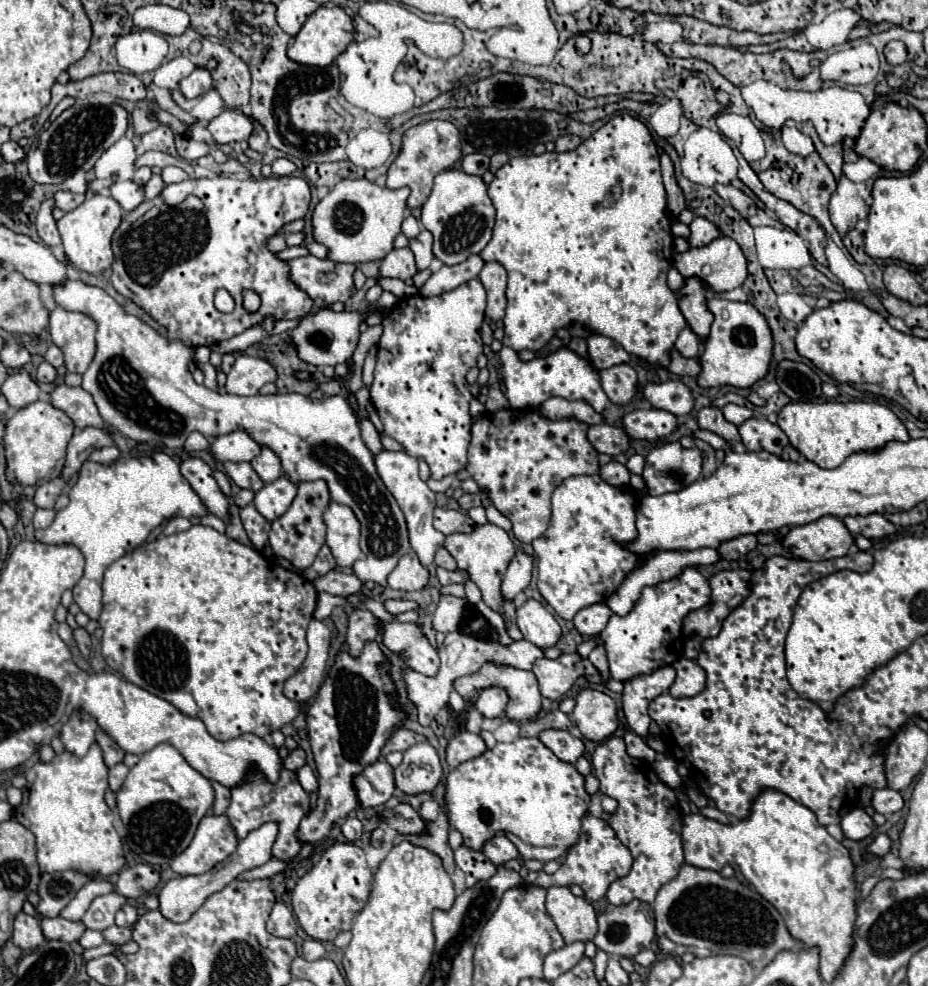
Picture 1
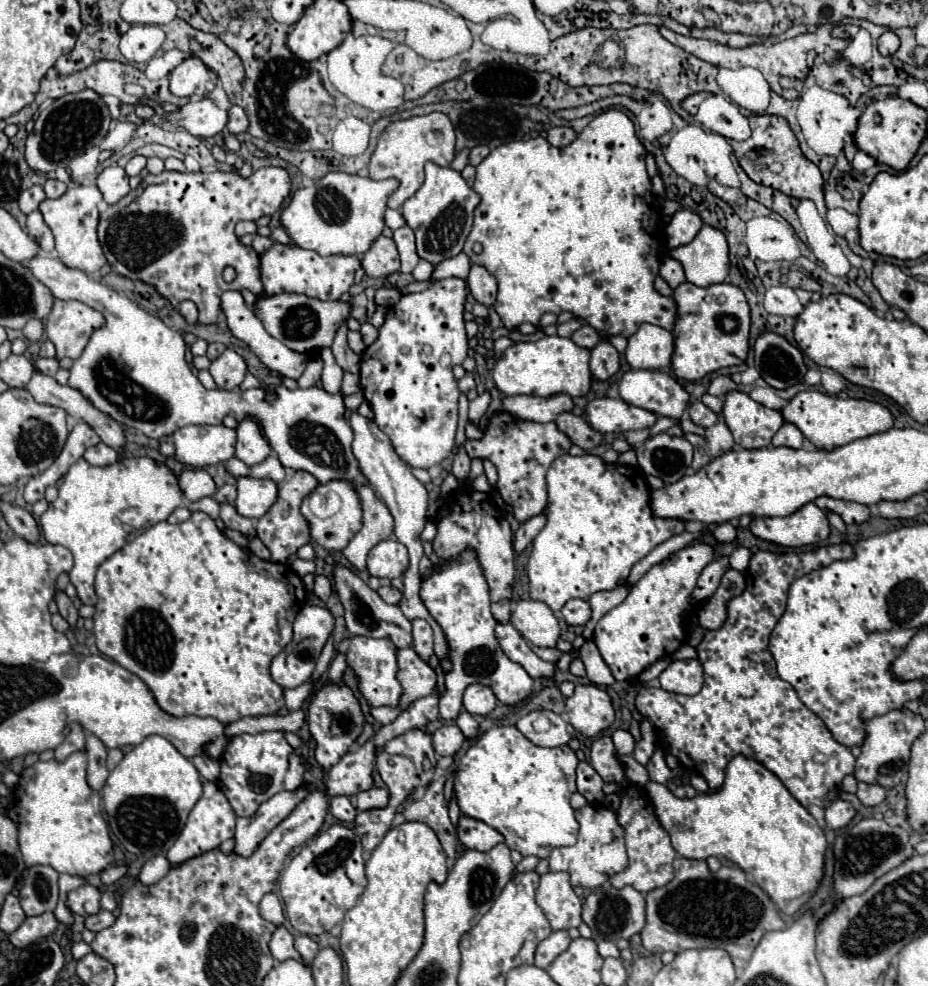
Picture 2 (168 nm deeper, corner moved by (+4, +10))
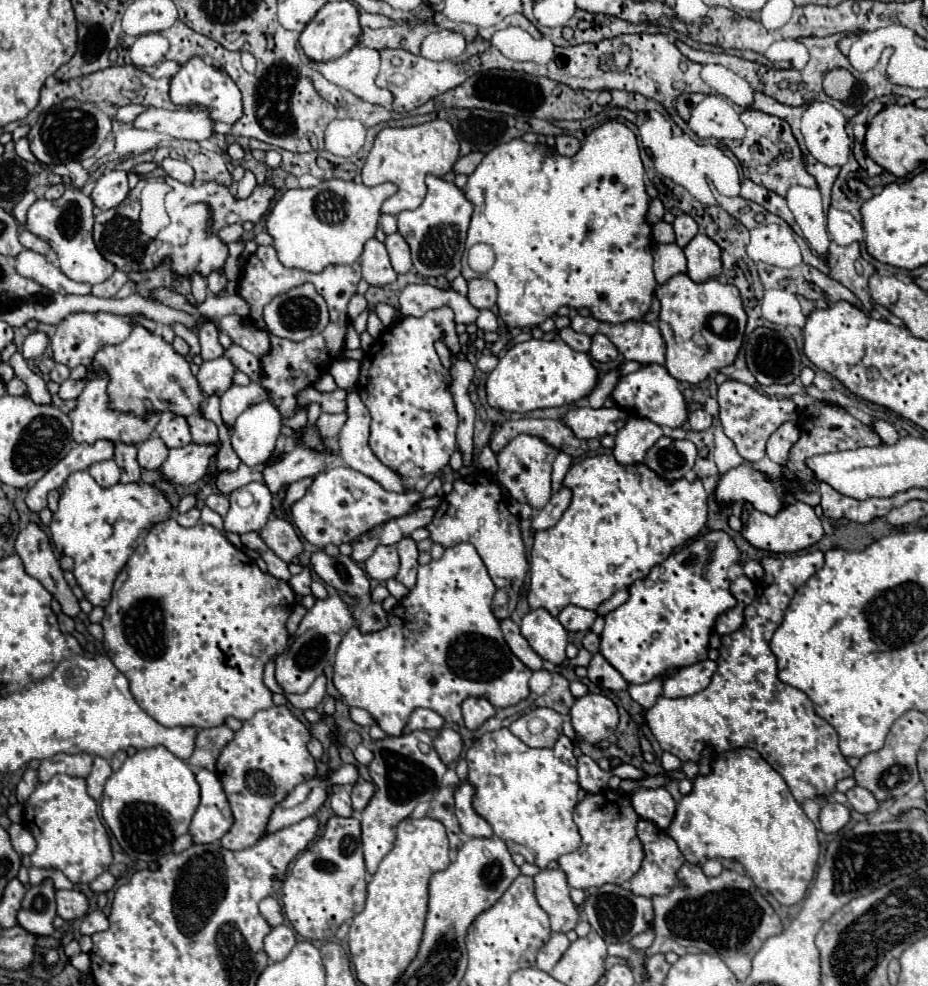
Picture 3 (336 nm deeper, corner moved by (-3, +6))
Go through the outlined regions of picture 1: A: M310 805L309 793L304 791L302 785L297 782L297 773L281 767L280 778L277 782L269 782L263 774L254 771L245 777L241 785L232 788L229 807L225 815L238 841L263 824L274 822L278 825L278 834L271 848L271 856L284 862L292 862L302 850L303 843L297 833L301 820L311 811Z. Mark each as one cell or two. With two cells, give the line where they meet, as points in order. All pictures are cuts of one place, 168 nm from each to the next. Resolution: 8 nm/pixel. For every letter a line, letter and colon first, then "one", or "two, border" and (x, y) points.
A: one

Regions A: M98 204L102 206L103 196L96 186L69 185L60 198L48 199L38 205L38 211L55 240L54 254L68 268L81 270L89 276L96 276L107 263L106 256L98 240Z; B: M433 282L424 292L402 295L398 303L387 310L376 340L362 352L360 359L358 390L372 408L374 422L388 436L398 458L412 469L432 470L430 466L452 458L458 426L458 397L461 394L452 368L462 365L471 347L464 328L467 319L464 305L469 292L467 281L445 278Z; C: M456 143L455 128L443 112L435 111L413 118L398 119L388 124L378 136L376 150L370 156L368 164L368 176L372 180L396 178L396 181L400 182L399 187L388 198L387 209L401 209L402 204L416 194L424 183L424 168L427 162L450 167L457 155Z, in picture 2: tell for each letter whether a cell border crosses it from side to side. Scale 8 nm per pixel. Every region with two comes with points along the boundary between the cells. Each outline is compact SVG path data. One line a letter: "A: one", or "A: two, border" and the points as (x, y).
A: one
B: one
C: one

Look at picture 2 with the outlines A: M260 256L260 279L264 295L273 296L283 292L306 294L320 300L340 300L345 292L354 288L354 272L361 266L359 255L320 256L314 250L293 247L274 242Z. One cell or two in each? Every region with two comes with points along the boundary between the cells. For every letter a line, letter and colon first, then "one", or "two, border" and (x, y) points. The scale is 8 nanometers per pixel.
A: one

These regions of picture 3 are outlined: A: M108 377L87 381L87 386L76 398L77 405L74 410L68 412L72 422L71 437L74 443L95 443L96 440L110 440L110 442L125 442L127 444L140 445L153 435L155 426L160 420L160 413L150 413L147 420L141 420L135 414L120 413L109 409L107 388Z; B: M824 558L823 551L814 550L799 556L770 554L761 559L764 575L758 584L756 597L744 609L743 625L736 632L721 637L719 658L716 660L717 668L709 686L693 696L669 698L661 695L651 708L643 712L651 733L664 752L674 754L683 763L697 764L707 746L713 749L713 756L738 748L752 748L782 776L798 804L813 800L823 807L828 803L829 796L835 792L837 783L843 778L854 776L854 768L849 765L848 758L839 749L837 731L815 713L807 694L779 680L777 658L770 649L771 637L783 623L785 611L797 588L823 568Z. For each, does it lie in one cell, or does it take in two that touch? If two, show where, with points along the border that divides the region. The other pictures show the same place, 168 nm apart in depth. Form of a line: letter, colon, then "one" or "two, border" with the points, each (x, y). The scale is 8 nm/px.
A: one
B: one

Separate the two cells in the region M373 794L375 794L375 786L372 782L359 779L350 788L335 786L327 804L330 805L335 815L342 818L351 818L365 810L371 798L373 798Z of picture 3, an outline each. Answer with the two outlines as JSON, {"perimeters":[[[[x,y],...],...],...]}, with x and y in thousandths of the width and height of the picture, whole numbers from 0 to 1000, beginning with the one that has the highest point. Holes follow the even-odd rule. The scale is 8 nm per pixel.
{"perimeters":[[[[387,790],[387,792],[376,800],[379,819],[381,825],[386,827],[398,816],[400,809],[402,809],[402,805],[404,805],[404,797],[401,793],[394,793],[394,791]]],[[[361,797],[352,812],[361,827],[369,830],[384,828],[379,819],[377,800],[371,797]]]]}

